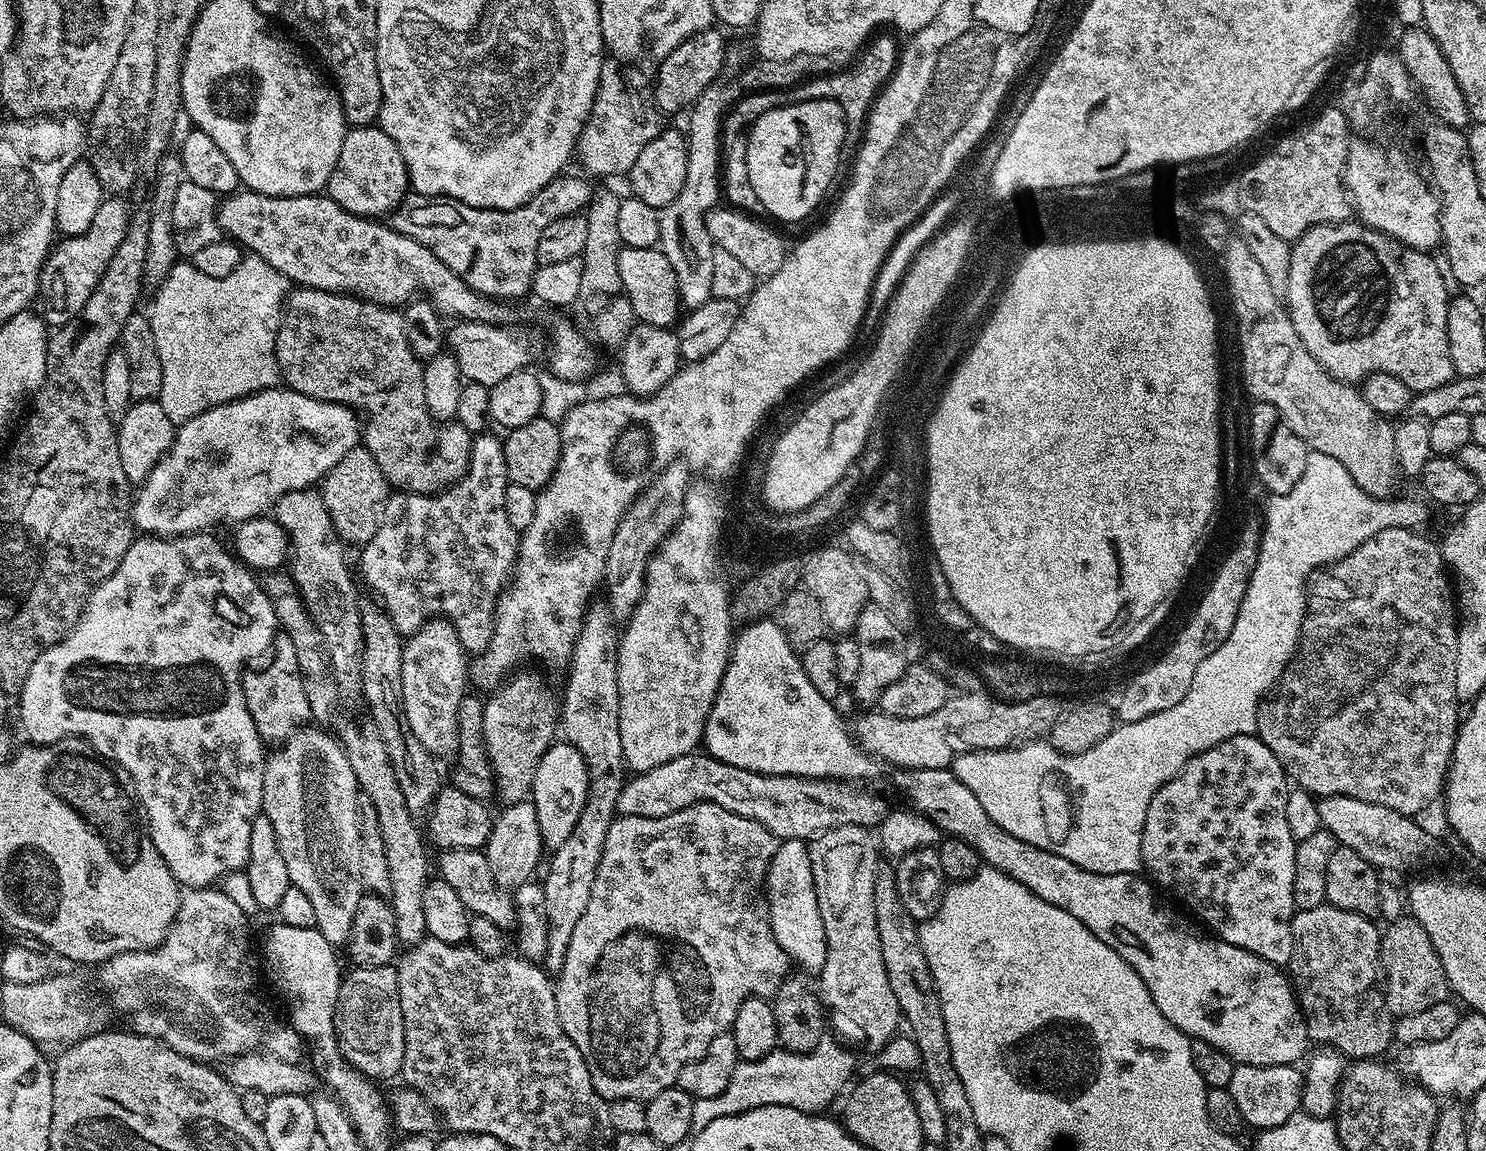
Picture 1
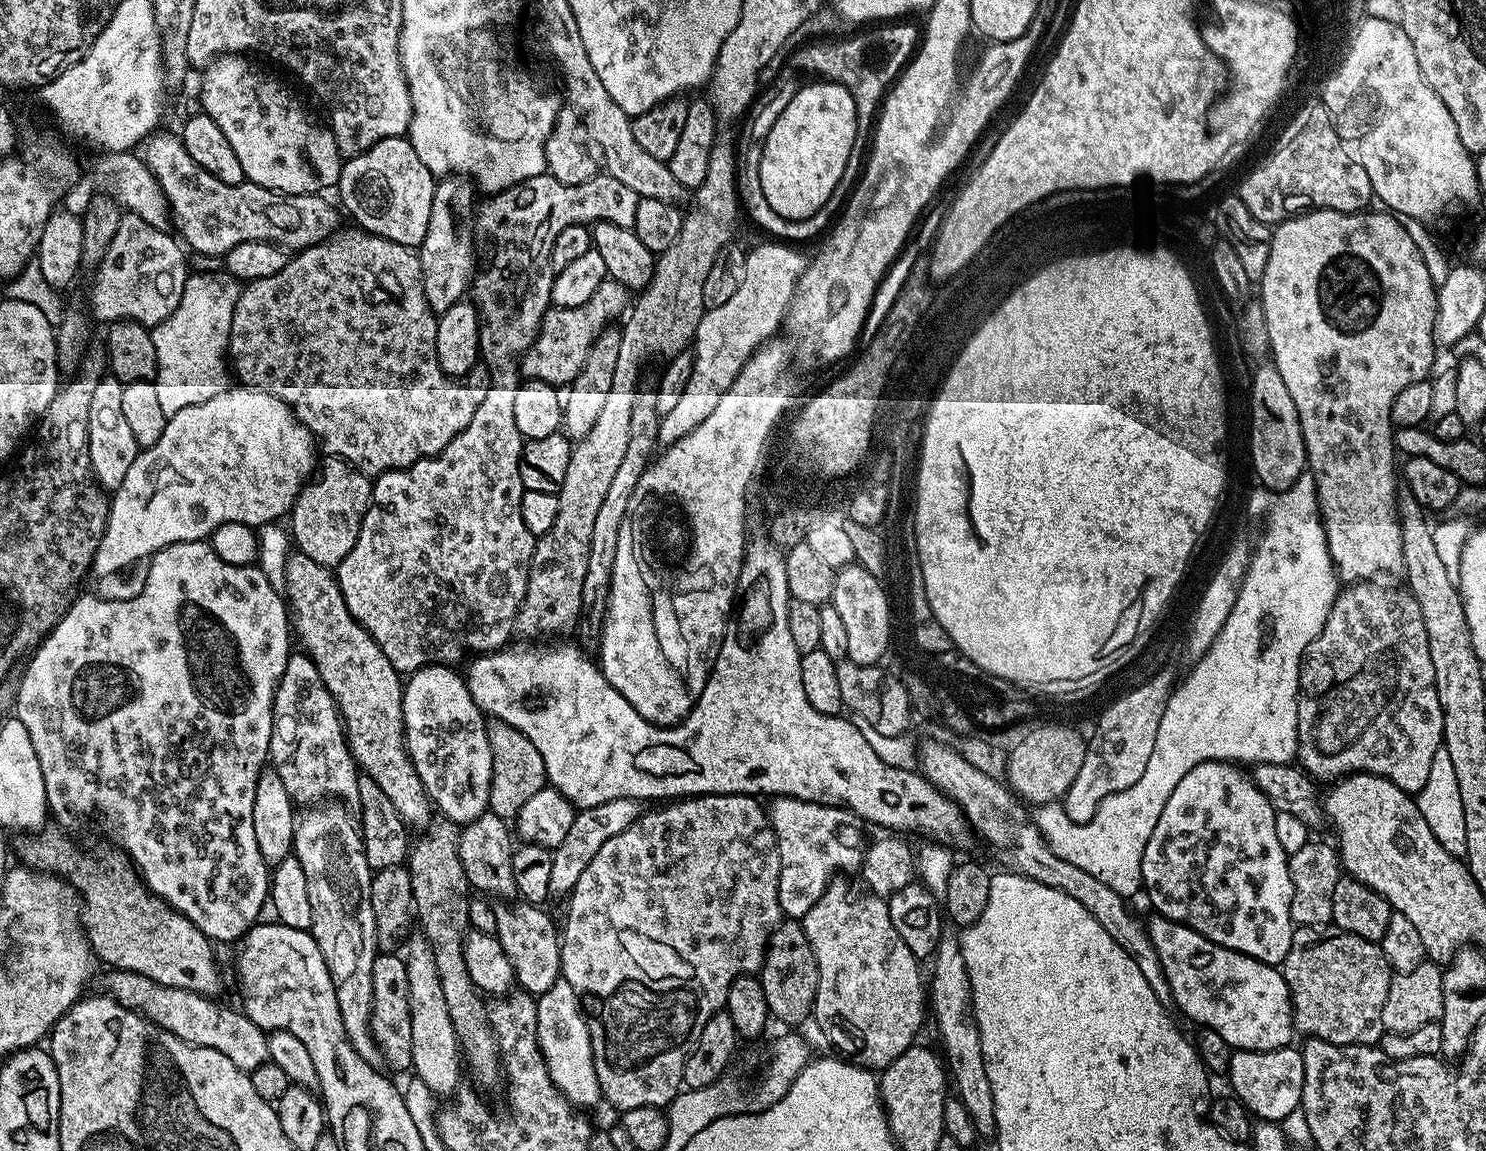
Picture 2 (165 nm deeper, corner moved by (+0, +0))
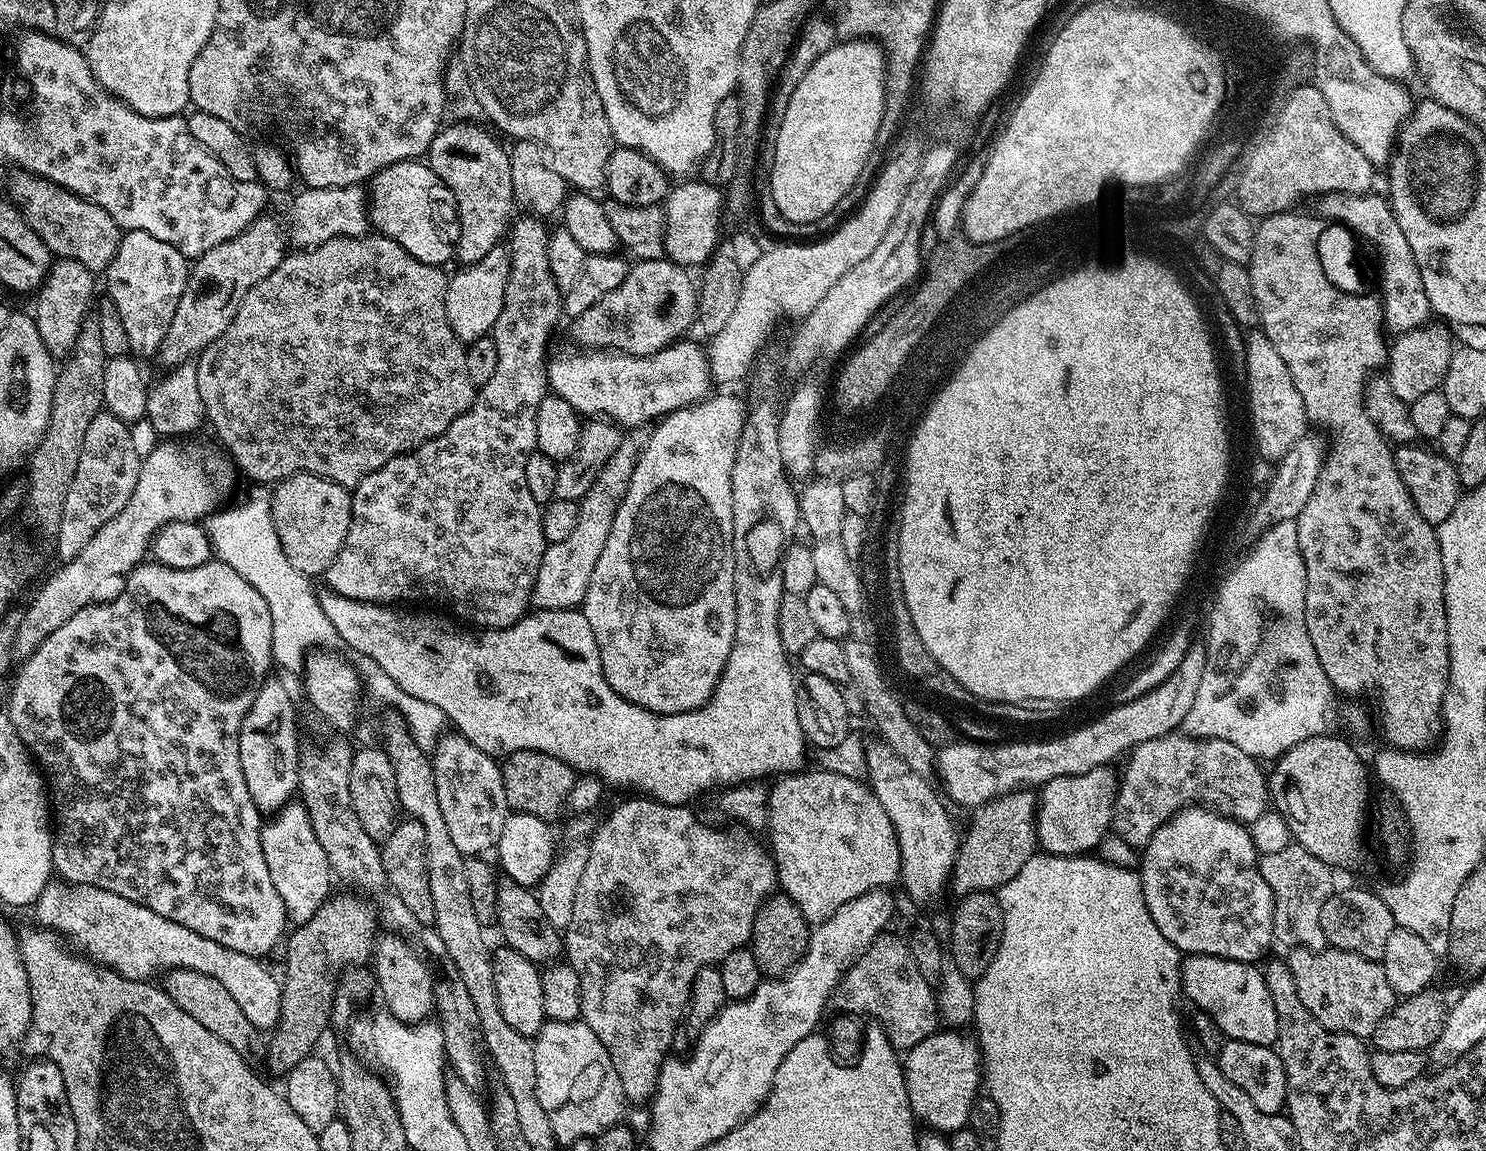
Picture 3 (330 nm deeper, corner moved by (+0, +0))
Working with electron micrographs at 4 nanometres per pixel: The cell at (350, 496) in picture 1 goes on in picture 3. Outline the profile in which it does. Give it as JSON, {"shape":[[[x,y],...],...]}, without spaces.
{"shape":[[[299,472],[279,481],[271,489],[272,517],[274,530],[278,530],[278,542],[282,542],[282,550],[286,558],[290,558],[290,566],[309,578],[323,577],[329,566],[338,558],[338,550],[342,550],[342,542],[346,542],[346,534],[352,521],[352,493],[340,484],[330,482],[321,476],[309,472]]]}

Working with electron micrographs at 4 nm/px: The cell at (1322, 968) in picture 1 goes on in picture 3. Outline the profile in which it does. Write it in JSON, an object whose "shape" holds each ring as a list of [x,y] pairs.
{"shape":[[[1331,946],[1321,952],[1293,948],[1286,959],[1290,972],[1294,974],[1298,998],[1302,998],[1302,1006],[1306,1006],[1308,1015],[1318,1018],[1322,1026],[1335,1032],[1370,1038],[1378,1022],[1382,1022],[1382,1018],[1386,1018],[1386,1014],[1390,1014],[1392,1007],[1398,1003],[1381,961],[1362,958]]]}

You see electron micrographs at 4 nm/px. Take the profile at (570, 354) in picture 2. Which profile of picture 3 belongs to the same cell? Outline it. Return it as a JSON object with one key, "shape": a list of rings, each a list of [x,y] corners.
{"shape":[[[667,258],[633,263],[622,286],[617,286],[615,290],[610,290],[610,294],[598,298],[598,302],[594,302],[590,310],[571,317],[572,336],[577,340],[573,341],[584,350],[619,350],[625,356],[649,356],[687,337],[696,320],[698,295],[697,285],[688,277],[688,272],[689,269],[685,265],[675,264]]]}

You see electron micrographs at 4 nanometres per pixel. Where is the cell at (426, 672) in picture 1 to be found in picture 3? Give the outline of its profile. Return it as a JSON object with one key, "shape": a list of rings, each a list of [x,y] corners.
{"shape":[[[441,735],[430,756],[438,807],[442,809],[442,818],[446,821],[446,830],[450,830],[454,846],[458,846],[466,858],[476,858],[495,849],[502,838],[502,826],[506,826],[506,818],[510,814],[504,774],[493,757],[478,750],[478,746],[471,744],[466,737],[451,735]]]}

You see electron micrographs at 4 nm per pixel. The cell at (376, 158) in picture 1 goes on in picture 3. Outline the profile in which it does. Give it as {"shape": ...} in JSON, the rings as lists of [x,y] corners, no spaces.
{"shape":[[[419,159],[394,162],[394,166],[386,166],[376,173],[367,185],[368,219],[379,235],[398,242],[398,246],[414,254],[418,262],[444,266],[448,259],[453,259],[454,244],[440,233],[432,217],[432,191],[435,188],[438,188],[438,181],[427,162]]]}

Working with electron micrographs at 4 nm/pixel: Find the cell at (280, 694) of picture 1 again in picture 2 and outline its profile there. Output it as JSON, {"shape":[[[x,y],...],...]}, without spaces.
{"shape":[[[306,654],[299,655],[289,655],[286,670],[272,699],[272,733],[268,747],[271,767],[278,778],[282,778],[282,786],[286,786],[286,794],[290,794],[293,805],[315,806],[329,798],[339,798],[348,806],[359,805],[358,769],[348,749],[348,740],[344,737],[344,721],[340,719],[340,710],[326,690],[312,659]]]}

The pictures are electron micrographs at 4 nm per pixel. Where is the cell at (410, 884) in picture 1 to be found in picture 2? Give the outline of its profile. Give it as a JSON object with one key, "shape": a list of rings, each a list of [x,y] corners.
{"shape":[[[422,934],[409,935],[402,945],[402,959],[406,966],[406,982],[410,1000],[410,1039],[414,1054],[411,1071],[432,1092],[451,1097],[457,1091],[456,1083],[462,1076],[460,1043],[454,1034],[454,1022],[450,1022],[450,1010],[446,1010],[446,998],[442,994],[442,982],[438,978],[438,966],[434,966],[434,950]]]}

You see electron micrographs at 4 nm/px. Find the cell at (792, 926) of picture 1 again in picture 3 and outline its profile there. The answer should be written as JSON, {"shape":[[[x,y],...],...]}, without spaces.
{"shape":[[[827,770],[808,771],[781,775],[773,783],[777,784],[771,785],[766,833],[770,855],[776,864],[779,891],[802,910],[809,925],[815,926],[830,918],[838,906],[846,906],[846,902],[875,888],[887,889],[892,886],[888,884],[895,885],[900,879],[900,851],[896,831],[890,818],[886,818],[886,810],[882,810],[882,802],[878,802],[864,780],[846,778],[846,774]]]}

